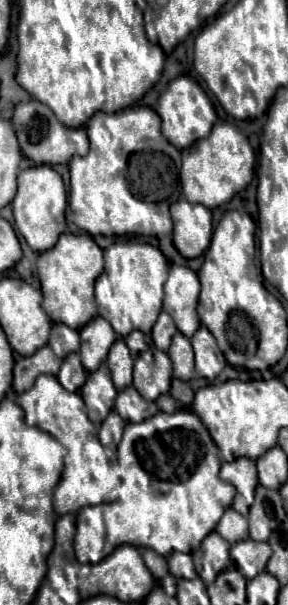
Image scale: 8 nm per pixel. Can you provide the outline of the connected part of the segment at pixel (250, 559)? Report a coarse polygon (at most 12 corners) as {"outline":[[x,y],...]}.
{"outline":[[249,538],[231,546],[247,580],[263,572],[271,548]]}

